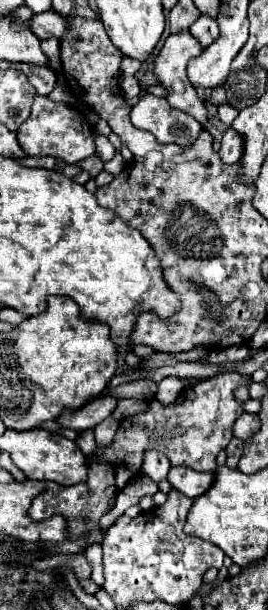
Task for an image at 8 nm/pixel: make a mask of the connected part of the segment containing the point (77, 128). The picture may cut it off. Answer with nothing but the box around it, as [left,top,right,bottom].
[17,94,95,164]

